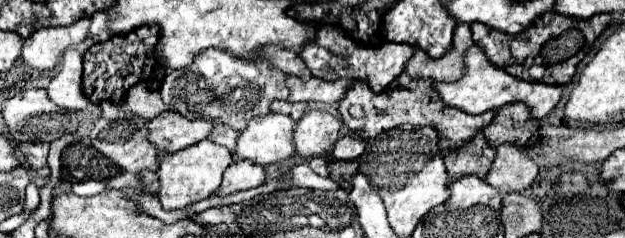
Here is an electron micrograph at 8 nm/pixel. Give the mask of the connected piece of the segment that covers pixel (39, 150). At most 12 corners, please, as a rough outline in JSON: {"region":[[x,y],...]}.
{"region":[[20,143],[18,151],[30,169],[48,177],[48,143]]}

